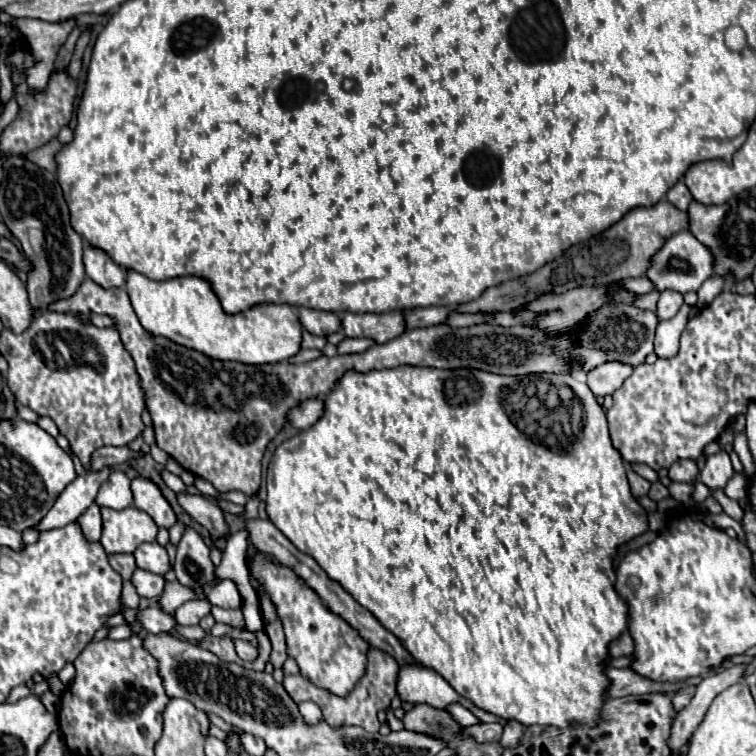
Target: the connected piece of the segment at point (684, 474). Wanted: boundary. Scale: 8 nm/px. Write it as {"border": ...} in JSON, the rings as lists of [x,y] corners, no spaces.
{"border":[[[680,459],[680,461],[676,461],[670,467],[668,475],[670,475],[672,481],[694,481],[698,477],[696,461],[692,461],[692,459]]]}

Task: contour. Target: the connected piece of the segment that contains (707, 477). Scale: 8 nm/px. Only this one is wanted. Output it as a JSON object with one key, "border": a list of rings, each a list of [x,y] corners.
{"border":[[[718,451],[716,455],[710,455],[706,459],[704,469],[700,471],[700,481],[710,491],[716,491],[716,489],[724,489],[724,485],[730,481],[732,475],[734,475],[734,469],[732,469],[728,453],[726,451]]]}

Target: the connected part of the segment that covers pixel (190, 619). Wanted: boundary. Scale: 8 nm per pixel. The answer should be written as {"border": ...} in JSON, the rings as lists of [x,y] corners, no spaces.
{"border":[[[188,601],[174,613],[174,617],[180,625],[198,625],[198,621],[206,615],[210,615],[208,601]]]}

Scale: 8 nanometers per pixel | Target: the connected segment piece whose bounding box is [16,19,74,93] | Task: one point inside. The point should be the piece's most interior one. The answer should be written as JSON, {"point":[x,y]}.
{"point":[44,39]}

